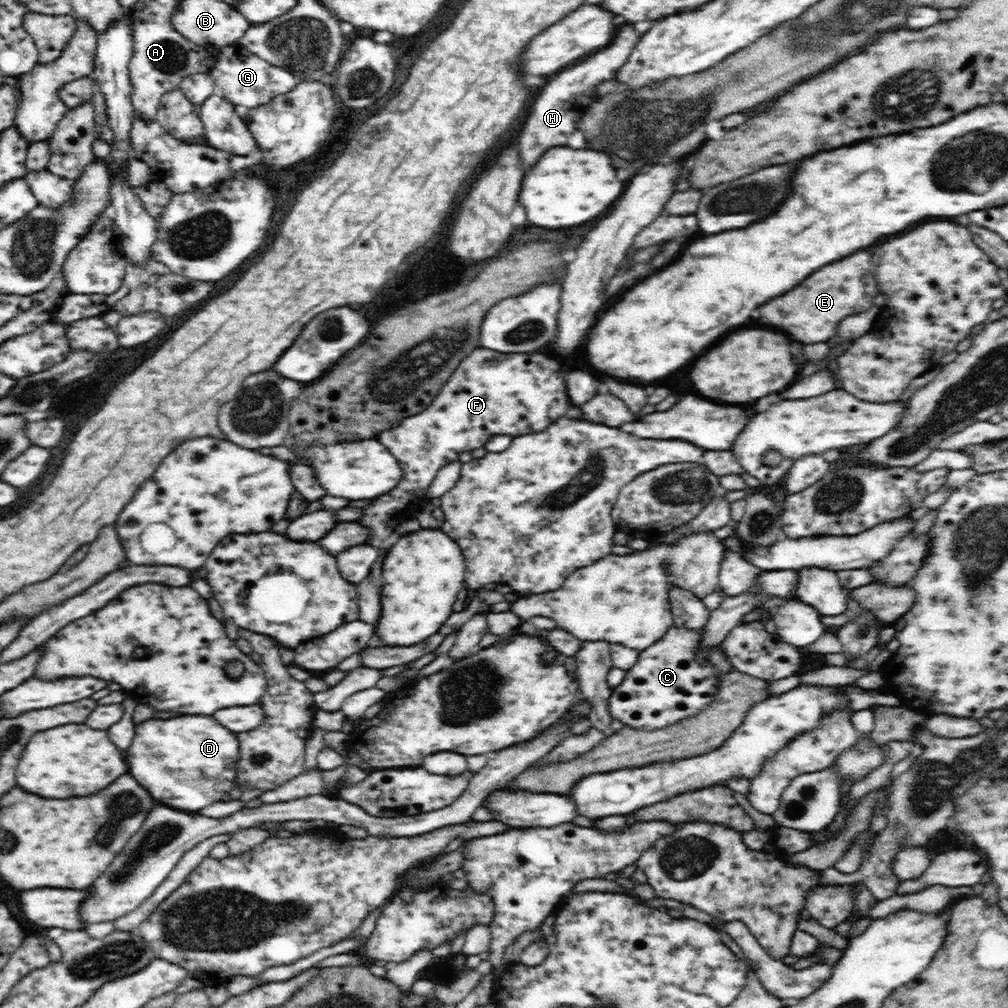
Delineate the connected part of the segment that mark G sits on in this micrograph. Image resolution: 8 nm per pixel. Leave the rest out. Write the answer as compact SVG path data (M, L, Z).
M223 47L212 52L215 57L214 68L209 75L210 79L214 81L214 95L225 97L234 106L246 106L251 109L265 105L270 102L270 99L294 90L300 81L288 70L270 64L244 48L230 50L228 47Z

